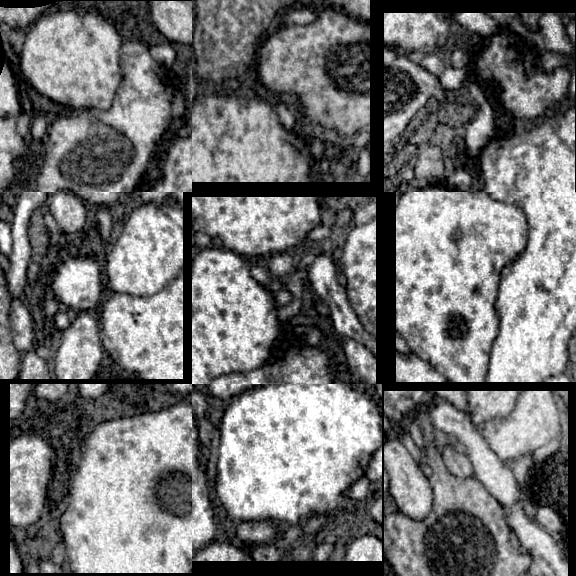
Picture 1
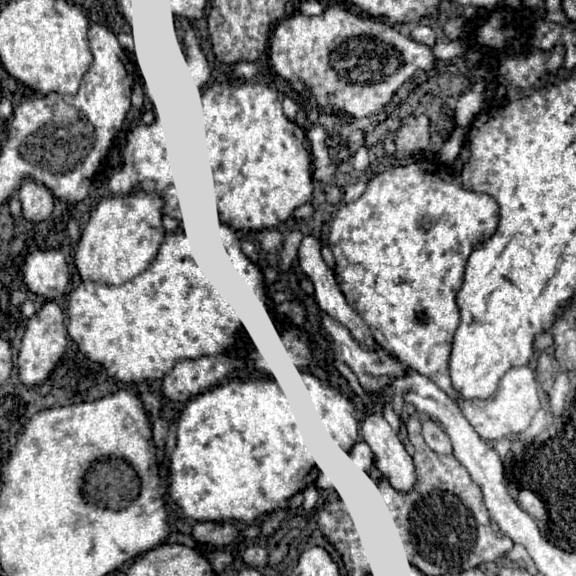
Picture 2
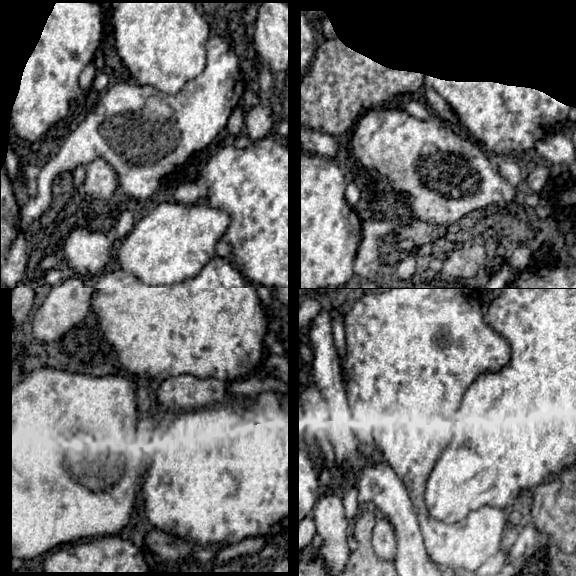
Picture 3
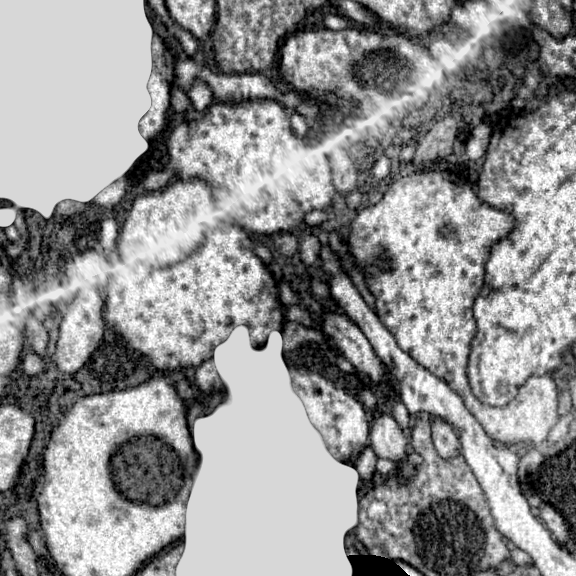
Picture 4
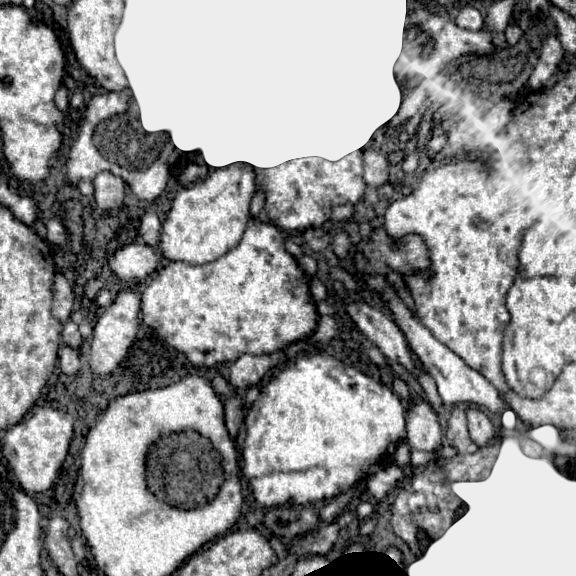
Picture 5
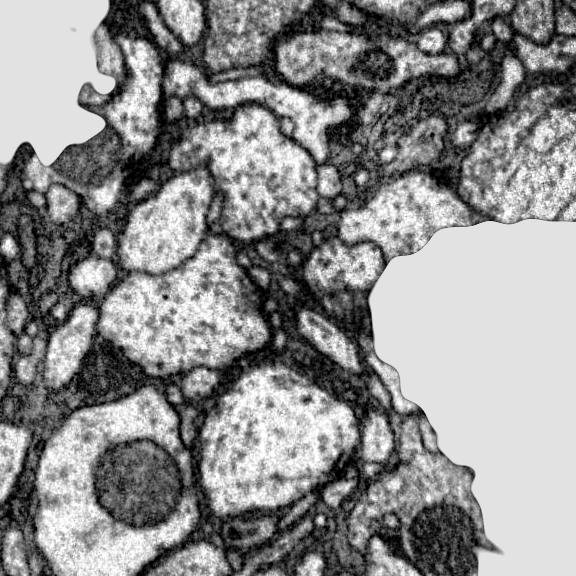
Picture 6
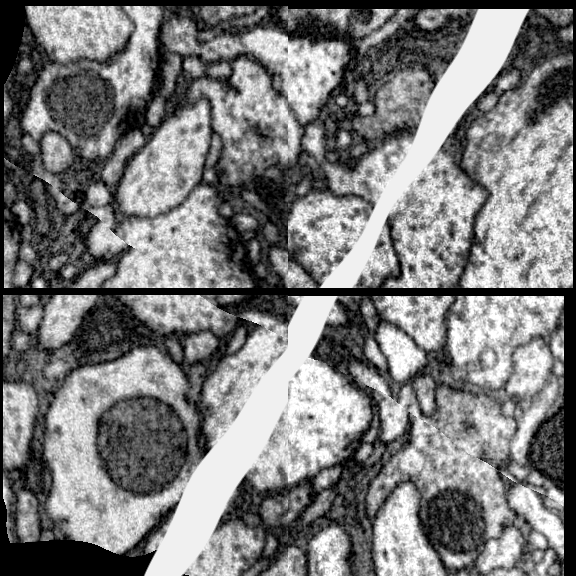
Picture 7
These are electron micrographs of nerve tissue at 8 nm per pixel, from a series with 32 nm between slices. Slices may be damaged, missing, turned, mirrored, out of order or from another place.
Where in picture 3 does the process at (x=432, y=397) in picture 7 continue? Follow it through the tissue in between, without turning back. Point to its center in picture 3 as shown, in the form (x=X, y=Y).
(x=384, y=536)

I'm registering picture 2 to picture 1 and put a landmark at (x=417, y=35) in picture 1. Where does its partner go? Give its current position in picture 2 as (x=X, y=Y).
(x=406, y=7)

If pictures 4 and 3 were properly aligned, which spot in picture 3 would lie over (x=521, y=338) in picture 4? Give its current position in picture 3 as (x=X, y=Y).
(x=489, y=466)

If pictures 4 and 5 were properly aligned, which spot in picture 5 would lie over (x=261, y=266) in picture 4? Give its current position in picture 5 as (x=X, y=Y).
(x=294, y=261)

